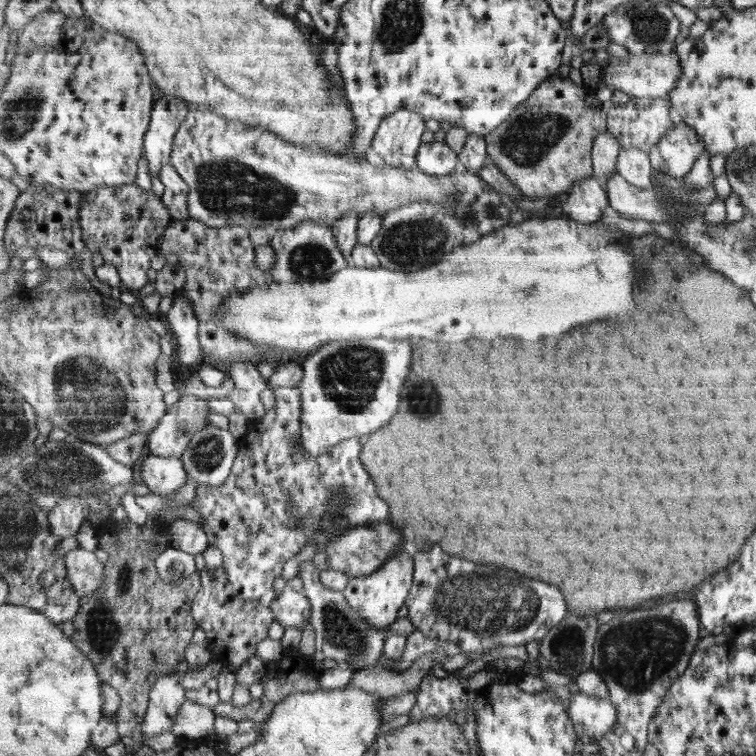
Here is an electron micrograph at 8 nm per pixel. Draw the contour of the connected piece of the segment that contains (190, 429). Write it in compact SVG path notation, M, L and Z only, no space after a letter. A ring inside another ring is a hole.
M183 394L151 431L147 448L149 454L181 459L192 438L208 427L209 414L207 399Z

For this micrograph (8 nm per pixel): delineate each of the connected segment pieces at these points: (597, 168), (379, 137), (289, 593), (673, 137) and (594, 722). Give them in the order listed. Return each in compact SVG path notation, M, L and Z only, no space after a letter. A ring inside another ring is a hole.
M606 131L599 134L592 148L592 161L594 164L594 176L607 187L608 180L617 173L618 156L623 146L619 140Z
M401 109L383 117L373 142L373 150L385 164L397 168L413 169L417 155L424 144L426 118L417 111Z
M286 585L281 593L269 603L275 619L284 628L299 627L301 630L309 623L311 604L302 590L294 590Z
M680 123L661 137L653 150L649 150L651 167L666 176L681 179L696 164L697 159L707 151L705 141L690 125Z
M578 691L571 694L568 711L579 736L605 736L618 726L618 708L610 698L602 699Z

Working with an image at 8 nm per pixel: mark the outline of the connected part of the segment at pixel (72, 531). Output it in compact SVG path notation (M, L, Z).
M81 495L64 498L51 513L48 513L52 534L63 539L76 536L89 518L88 510L88 505Z

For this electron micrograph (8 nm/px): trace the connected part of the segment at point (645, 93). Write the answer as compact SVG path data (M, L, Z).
M676 51L668 55L631 55L627 57L613 57L607 66L604 66L604 84L612 91L622 90L632 98L654 99L668 98L674 92L680 78L684 76L684 68L680 56Z

